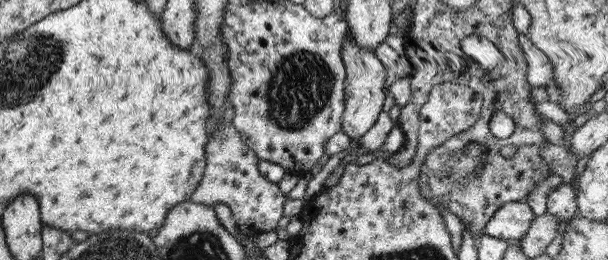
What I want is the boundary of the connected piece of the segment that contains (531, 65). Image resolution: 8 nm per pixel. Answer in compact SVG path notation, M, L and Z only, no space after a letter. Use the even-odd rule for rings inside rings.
M519 34L519 46L527 61L526 81L531 87L553 83L553 69L546 54L543 54L526 35Z

